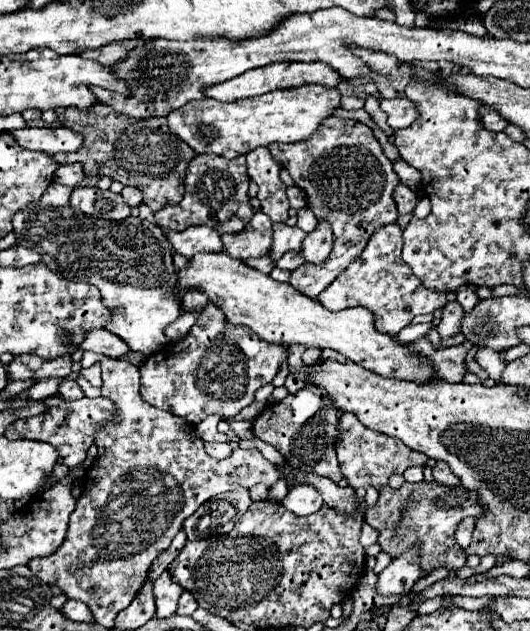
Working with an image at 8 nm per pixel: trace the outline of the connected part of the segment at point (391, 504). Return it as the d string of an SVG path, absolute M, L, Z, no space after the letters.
M405 482L403 488L383 488L379 492L377 506L373 510L365 510L365 522L371 524L379 532L379 546L391 554L391 558L399 556L407 546L419 544L421 546L421 566L423 572L429 574L441 566L447 570L461 570L467 564L467 554L455 542L457 524L465 516L483 516L485 508L477 504L477 496L463 488L461 484L455 488L443 484L427 484Z

